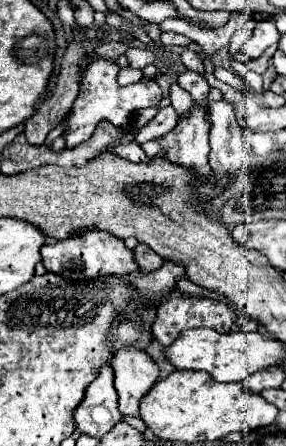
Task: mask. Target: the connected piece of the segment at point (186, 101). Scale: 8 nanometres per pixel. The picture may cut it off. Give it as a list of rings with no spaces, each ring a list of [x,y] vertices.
[[[173,83],[173,85],[171,85],[169,97],[171,97],[171,105],[175,107],[175,111],[177,111],[179,115],[187,113],[187,111],[191,109],[191,105],[193,105],[191,95],[189,95],[185,89],[181,89],[181,87],[179,87],[179,83]]]

